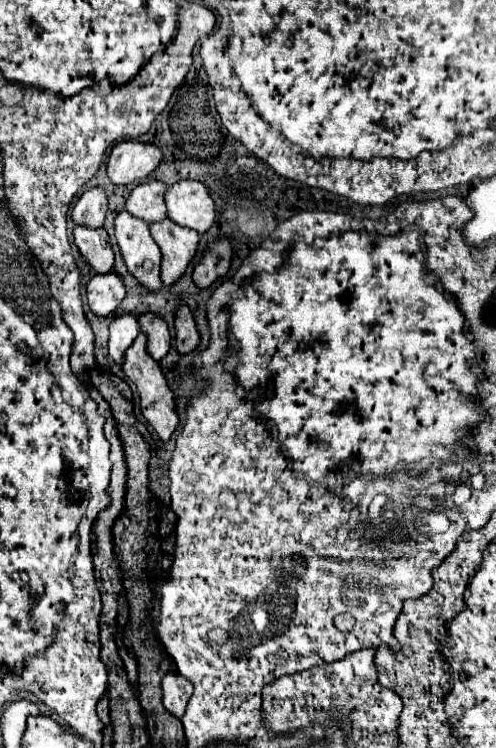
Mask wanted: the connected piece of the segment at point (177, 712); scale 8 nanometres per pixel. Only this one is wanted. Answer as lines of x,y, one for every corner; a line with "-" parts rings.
168,672
162,680
162,690
164,690
164,708
172,716
182,718
186,704
192,696
192,684
188,682
188,678
182,678
180,674

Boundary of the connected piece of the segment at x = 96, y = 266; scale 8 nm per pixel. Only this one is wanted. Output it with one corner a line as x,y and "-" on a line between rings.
84,226
74,228
74,244
92,274
108,274
114,268
114,252
108,244
108,234
104,228
92,230

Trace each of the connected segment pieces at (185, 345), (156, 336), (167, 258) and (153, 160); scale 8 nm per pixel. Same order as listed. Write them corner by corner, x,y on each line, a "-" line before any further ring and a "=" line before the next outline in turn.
182,304
176,314
176,350
178,354
190,354
196,350
198,342
200,342
200,334
196,330
194,318
188,306
=
146,312
138,316
138,324
140,324
142,334
146,336
146,348
150,356
154,360
164,358
166,352
170,350
170,332
168,332
166,322
160,316
=
162,220
150,226
152,238
162,250
162,282
166,288
176,284
188,270
192,258
198,252
200,236
172,220
=
124,140
112,148
106,164
106,174
112,184
122,186
146,178
160,164
160,158
160,148
146,142

